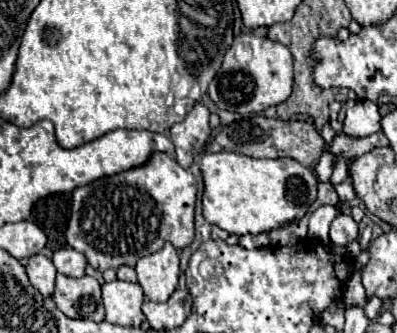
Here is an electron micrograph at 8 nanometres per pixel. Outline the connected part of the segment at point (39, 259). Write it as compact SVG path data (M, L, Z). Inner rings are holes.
M35 254L29 258L27 262L27 276L29 282L43 294L43 296L51 296L53 288L55 288L55 266L49 258L45 258L43 254Z

